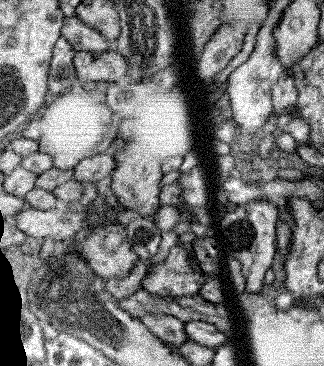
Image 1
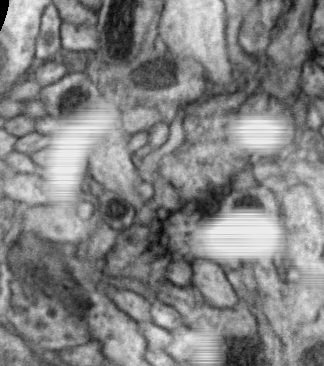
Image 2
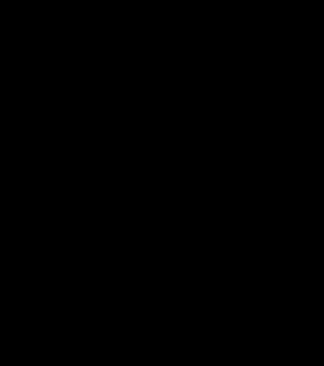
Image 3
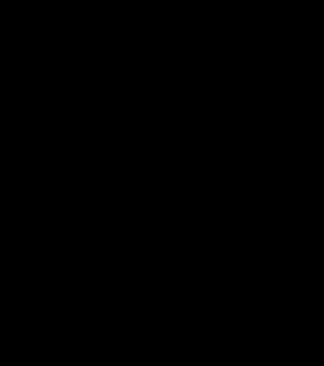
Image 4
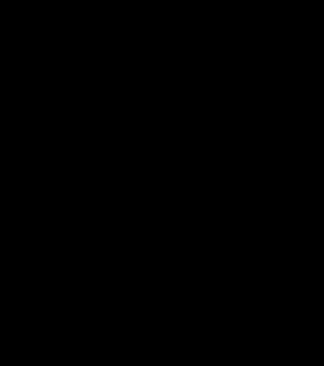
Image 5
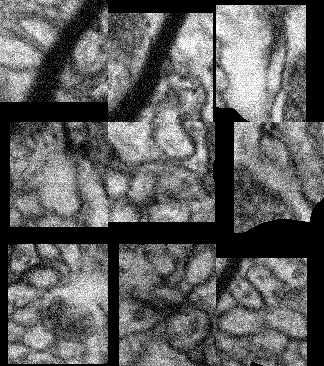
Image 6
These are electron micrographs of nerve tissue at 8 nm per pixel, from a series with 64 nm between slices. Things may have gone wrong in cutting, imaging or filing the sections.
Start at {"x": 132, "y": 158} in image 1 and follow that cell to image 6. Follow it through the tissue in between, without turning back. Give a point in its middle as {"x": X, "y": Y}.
{"x": 92, "y": 55}

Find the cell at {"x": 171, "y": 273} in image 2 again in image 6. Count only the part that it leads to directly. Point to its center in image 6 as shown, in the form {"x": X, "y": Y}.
{"x": 30, "y": 207}

